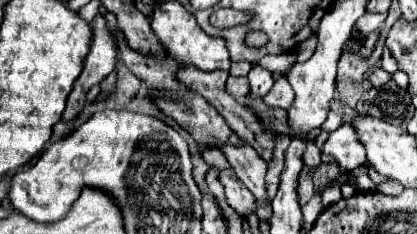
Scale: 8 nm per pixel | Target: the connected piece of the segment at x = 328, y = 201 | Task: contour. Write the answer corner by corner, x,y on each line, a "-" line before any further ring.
333,182
333,186
327,186
325,192
321,194
323,196
323,206
331,206
335,200
341,200
341,182

